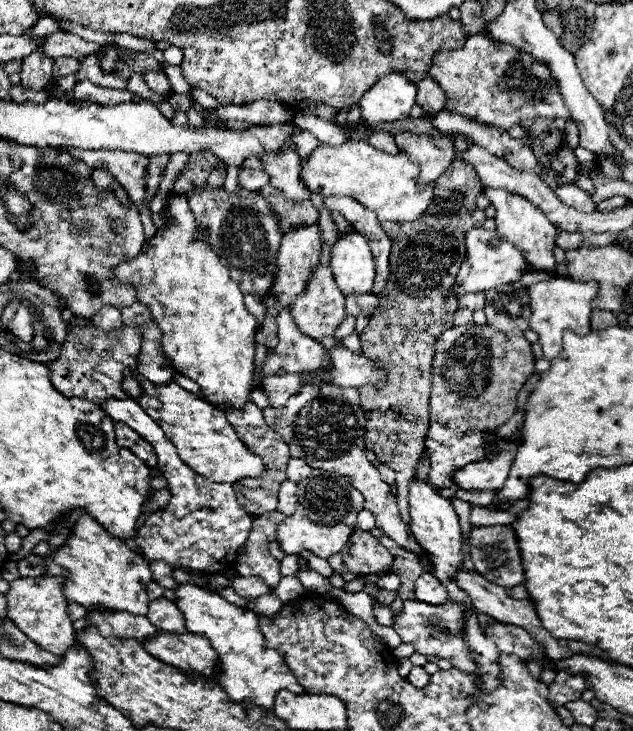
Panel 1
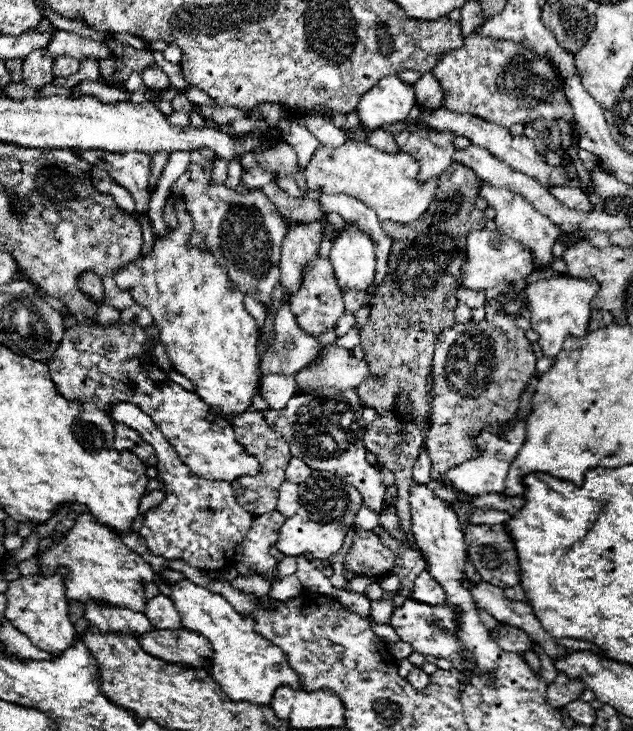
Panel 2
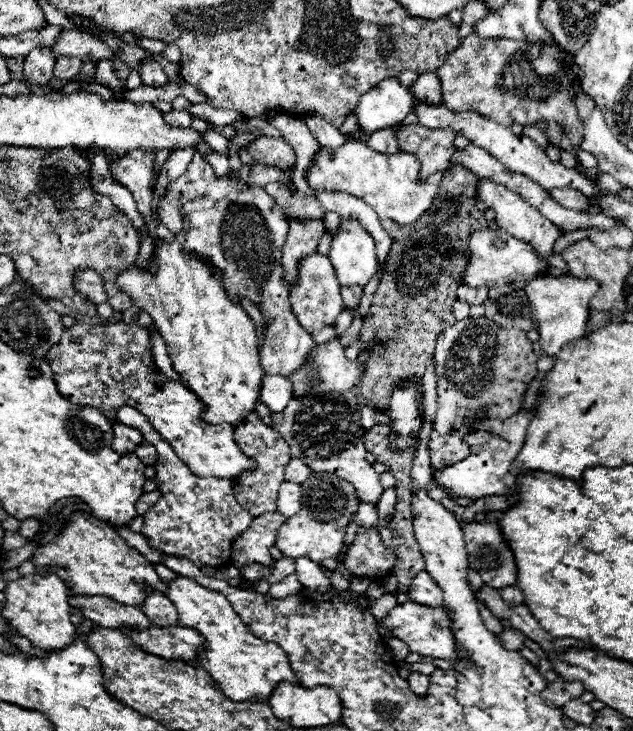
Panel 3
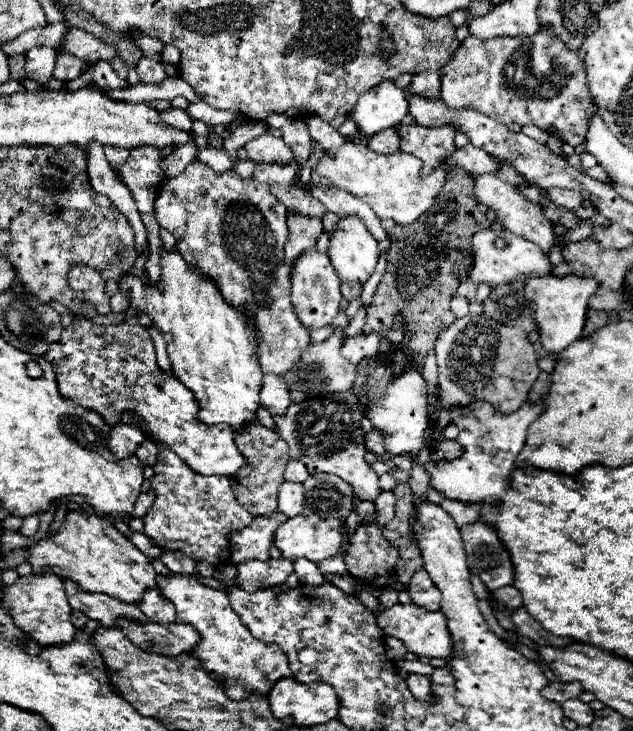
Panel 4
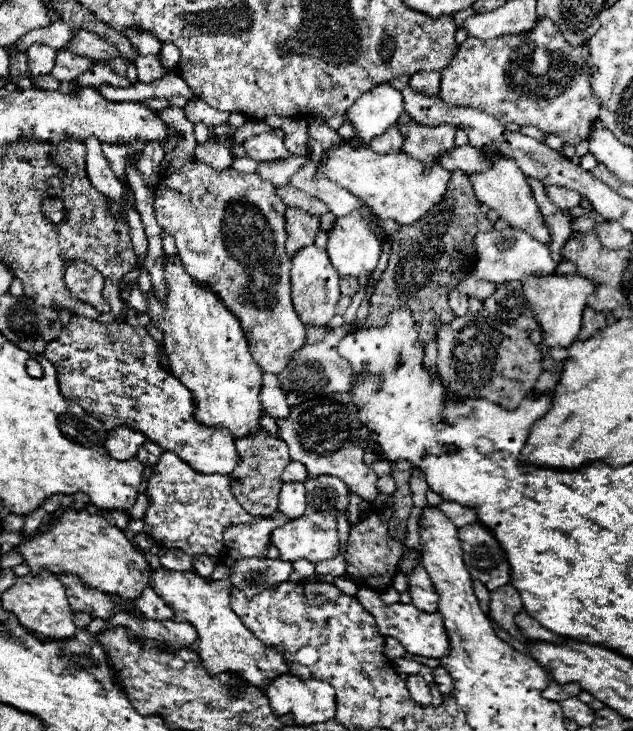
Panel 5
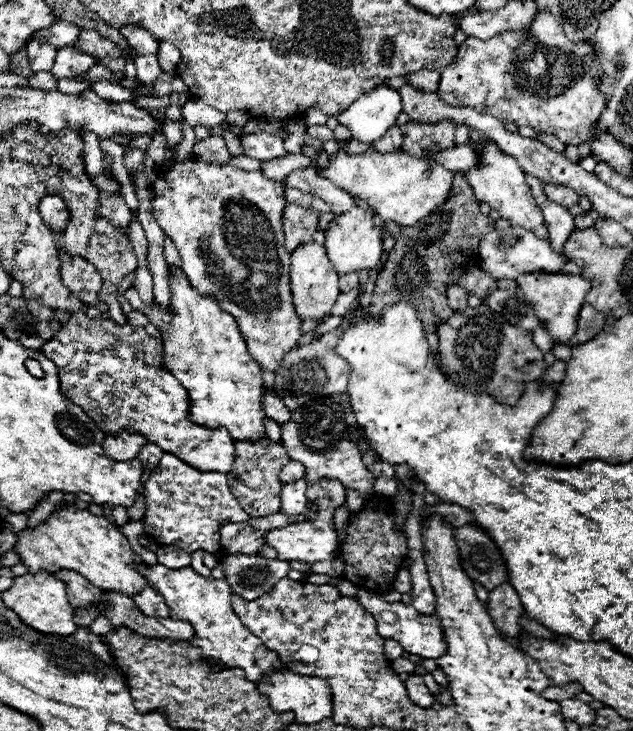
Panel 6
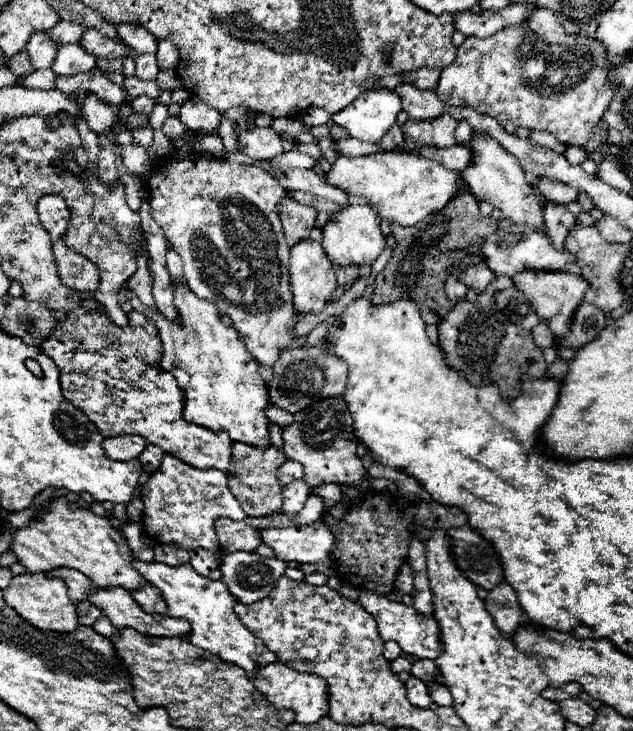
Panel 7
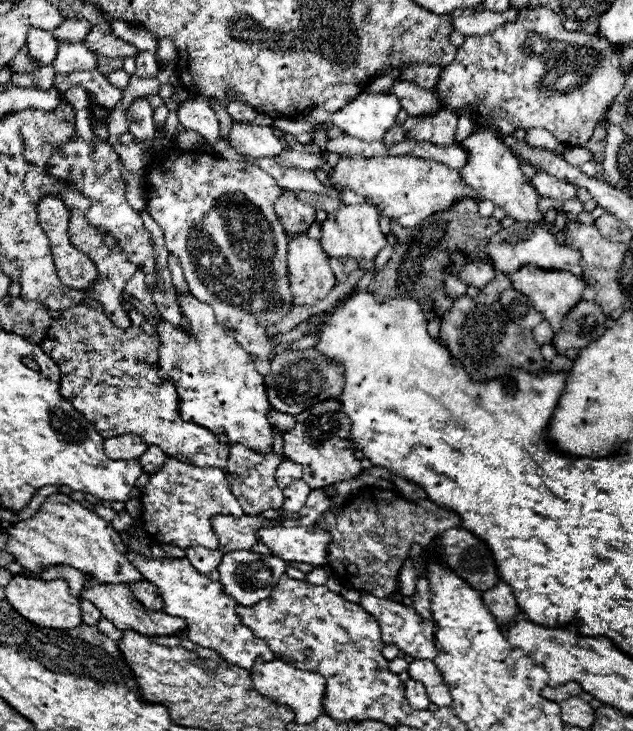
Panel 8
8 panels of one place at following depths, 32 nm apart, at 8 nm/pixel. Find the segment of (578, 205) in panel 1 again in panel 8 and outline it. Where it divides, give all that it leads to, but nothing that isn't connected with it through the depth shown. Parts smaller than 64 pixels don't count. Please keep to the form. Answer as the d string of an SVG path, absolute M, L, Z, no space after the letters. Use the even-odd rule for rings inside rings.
M536 170L532 182L530 182L536 192L544 198L554 198L554 200L570 200L576 196L576 188L564 180L558 180L556 176L550 176L544 170Z

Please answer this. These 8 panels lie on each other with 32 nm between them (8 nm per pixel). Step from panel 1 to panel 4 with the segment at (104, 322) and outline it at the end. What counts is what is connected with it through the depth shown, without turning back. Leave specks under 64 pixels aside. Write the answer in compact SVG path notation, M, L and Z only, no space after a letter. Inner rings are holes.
M80 264L72 266L68 270L68 286L76 292L76 296L90 302L98 314L110 314L110 304L104 296L104 280L94 268Z

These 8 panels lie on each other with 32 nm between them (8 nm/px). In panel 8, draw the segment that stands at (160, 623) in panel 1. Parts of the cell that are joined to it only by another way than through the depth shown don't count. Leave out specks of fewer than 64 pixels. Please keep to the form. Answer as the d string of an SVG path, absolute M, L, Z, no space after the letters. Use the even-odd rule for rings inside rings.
M140 580L140 584L132 584L130 590L134 592L136 600L140 600L148 610L158 610L158 612L160 612L160 610L164 608L164 602L162 602L162 598L158 596L156 586L152 586L150 582Z

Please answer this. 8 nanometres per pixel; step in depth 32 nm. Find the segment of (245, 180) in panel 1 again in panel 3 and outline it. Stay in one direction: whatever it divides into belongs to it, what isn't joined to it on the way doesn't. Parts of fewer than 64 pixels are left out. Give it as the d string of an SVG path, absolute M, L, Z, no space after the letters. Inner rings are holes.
M256 164L248 176L250 184L270 184L270 182L280 182L280 184L290 184L292 182L292 170L280 170L272 166L262 166Z

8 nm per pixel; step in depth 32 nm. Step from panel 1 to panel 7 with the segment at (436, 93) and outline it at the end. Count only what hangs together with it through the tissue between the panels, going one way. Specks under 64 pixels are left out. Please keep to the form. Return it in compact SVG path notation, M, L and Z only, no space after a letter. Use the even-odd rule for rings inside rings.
M422 66L422 68L416 68L416 70L404 72L402 78L406 82L412 82L418 88L434 90L438 86L438 80L440 80L440 68L426 68L426 66Z

